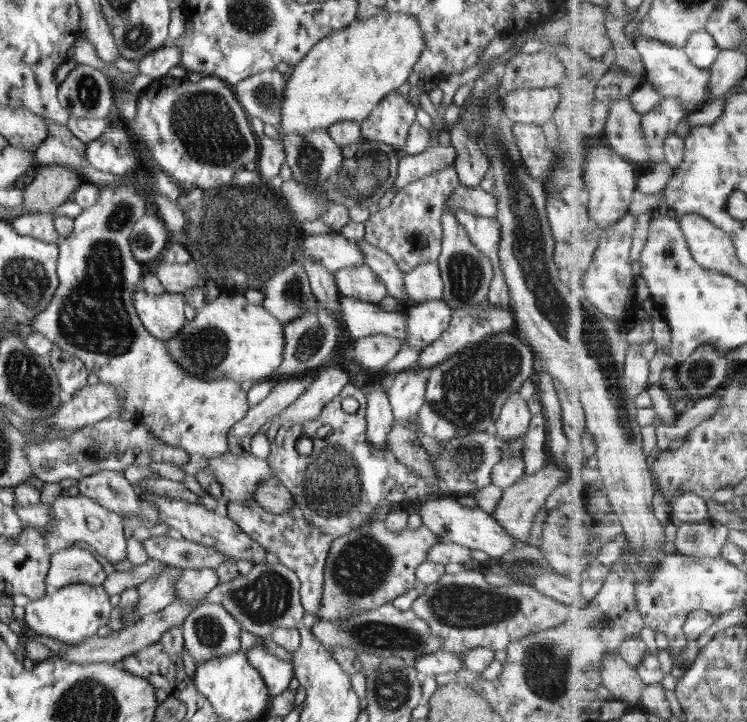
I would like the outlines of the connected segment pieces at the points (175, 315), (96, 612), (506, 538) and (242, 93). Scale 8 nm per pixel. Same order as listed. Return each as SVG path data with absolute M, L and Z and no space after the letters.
M144 276L137 282L133 294L134 308L149 334L165 343L176 336L187 321L183 294L165 292L152 295L144 291L143 282Z
M74 584L56 591L48 591L44 598L36 602L31 601L24 610L26 616L23 625L28 626L37 635L74 644L93 637L102 626L108 625L114 609L110 604L110 596L102 585Z
M434 496L426 498L420 504L417 513L420 514L422 522L436 536L447 538L451 543L458 544L466 549L474 549L484 552L490 558L503 558L518 542L508 535L504 528L482 509L478 507L464 507L458 503L456 497Z
M276 69L266 70L238 82L233 90L248 117L260 118L264 125L270 124L280 133L280 108L286 82Z

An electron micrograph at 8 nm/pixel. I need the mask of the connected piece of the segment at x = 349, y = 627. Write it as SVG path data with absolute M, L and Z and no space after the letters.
M388 603L376 610L366 610L360 614L352 614L342 622L320 622L317 620L311 628L311 633L322 643L328 651L333 648L351 648L357 653L368 652L379 657L398 657L407 661L414 661L417 656L442 649L443 642L432 634L428 623L416 617L410 609L406 612L397 610Z

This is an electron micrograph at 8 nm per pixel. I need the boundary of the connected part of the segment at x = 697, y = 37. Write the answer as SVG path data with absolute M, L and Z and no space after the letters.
M708 29L695 32L689 40L686 50L692 62L704 69L713 69L723 52L717 38Z

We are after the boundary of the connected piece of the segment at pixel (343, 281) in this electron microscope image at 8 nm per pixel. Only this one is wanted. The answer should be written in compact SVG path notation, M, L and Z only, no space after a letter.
M366 265L341 268L334 275L340 295L379 305L388 295L385 282Z

